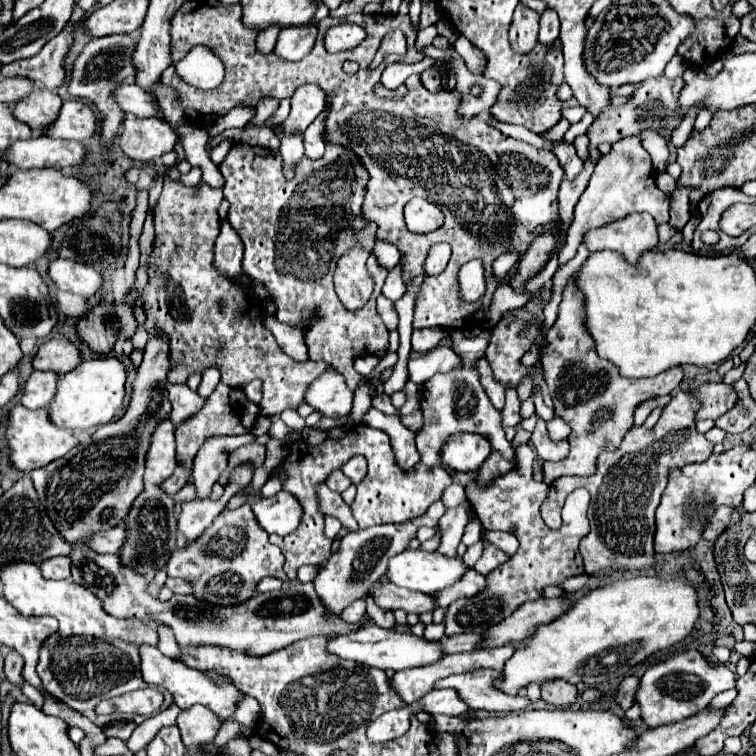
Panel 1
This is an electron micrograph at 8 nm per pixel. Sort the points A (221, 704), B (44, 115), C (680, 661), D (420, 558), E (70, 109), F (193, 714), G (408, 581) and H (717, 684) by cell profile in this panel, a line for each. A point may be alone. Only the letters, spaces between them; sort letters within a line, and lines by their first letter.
A
B
C H
D G
E
F

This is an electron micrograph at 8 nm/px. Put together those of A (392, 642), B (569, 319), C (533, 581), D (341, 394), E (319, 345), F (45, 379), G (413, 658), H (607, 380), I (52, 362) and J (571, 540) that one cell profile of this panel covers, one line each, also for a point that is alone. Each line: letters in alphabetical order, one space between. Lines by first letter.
A G
B H
C J
D
E
F
I

